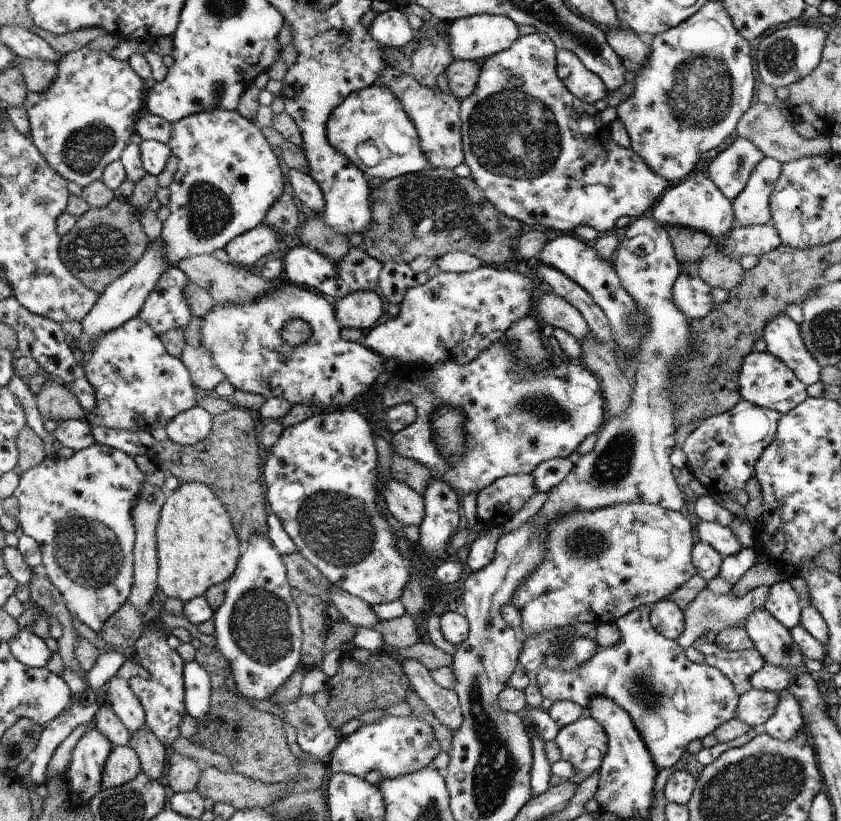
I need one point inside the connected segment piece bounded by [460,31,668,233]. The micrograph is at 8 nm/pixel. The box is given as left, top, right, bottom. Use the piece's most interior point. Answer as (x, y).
(533, 149)

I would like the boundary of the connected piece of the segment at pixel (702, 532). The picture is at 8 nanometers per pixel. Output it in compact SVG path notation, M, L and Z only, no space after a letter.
M699 520L694 521L694 526L698 531L700 542L712 546L723 557L734 556L743 549L730 527L720 526L717 522Z

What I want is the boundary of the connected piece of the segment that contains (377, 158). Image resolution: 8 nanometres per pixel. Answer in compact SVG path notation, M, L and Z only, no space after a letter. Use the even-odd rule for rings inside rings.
M378 84L357 90L350 97L346 98L341 105L333 110L332 116L328 120L329 141L336 150L342 151L354 166L361 167L365 171L367 179L381 178L390 180L406 174L414 174L421 170L430 168L430 162L420 150L420 141L417 130L408 114L402 110L400 100L390 88L384 88Z

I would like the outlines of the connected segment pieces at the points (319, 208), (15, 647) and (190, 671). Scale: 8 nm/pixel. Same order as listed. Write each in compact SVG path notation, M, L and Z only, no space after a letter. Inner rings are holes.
M290 168L288 174L291 182L289 191L302 200L302 204L306 204L315 214L321 215L326 204L325 194L322 194L321 186L318 186L318 183L309 173Z
M27 629L19 631L8 643L13 654L29 667L46 667L52 657L44 639Z
M195 660L185 663L184 677L184 704L186 712L196 720L202 720L210 710L210 692L212 683L208 680L209 674Z

